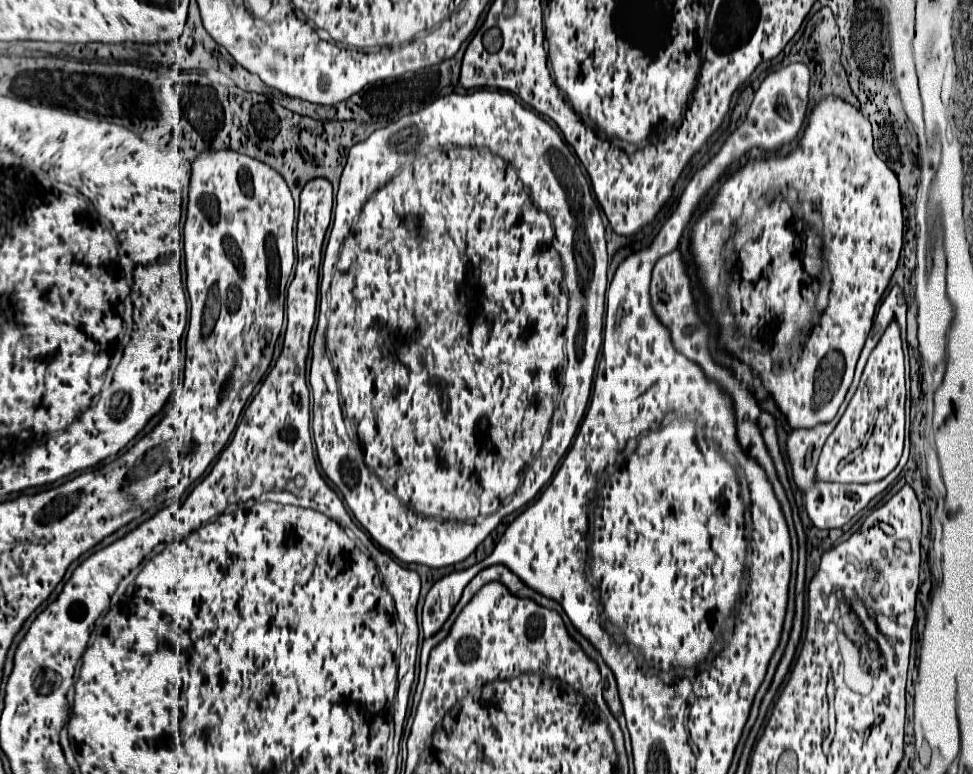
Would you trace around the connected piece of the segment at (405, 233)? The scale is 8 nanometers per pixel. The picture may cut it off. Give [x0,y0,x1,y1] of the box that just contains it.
[309,89,611,567]

